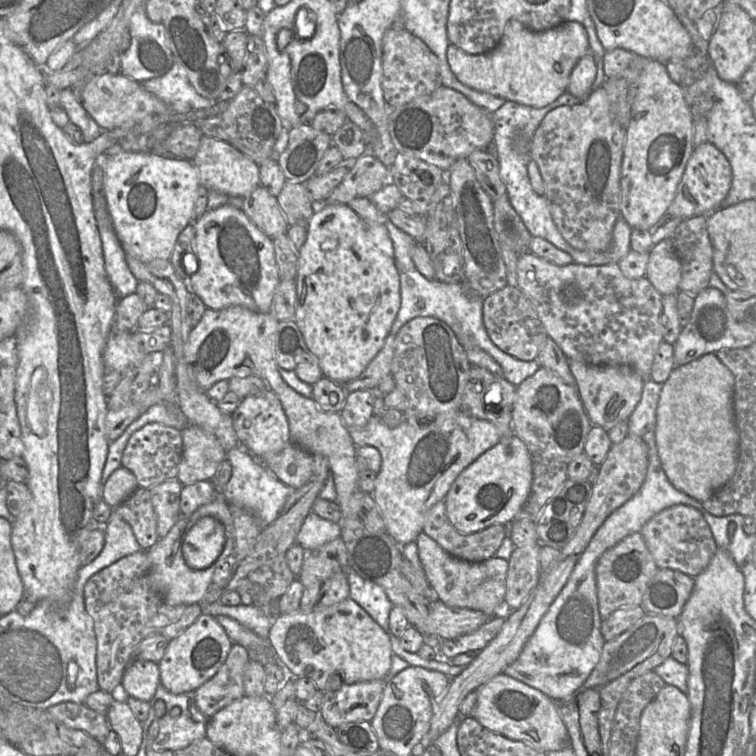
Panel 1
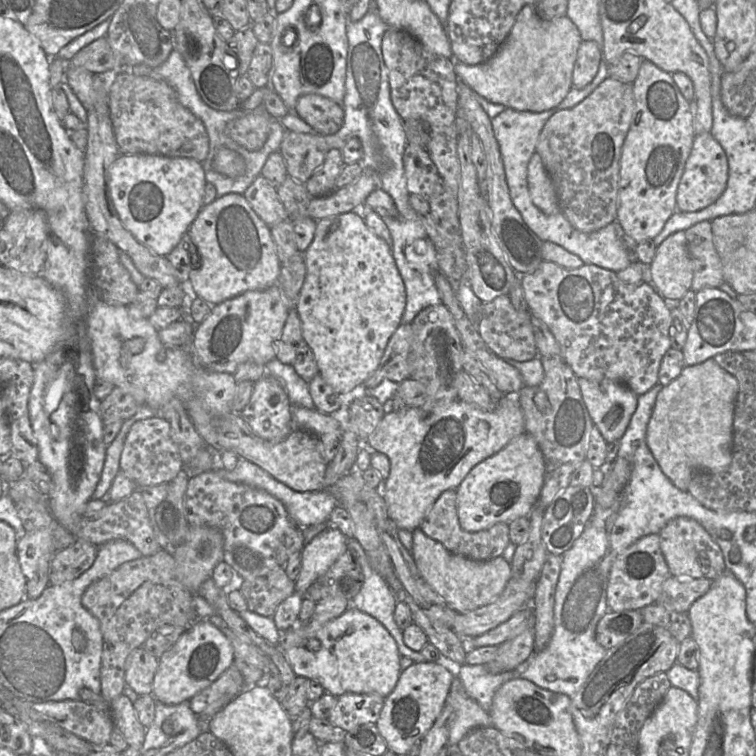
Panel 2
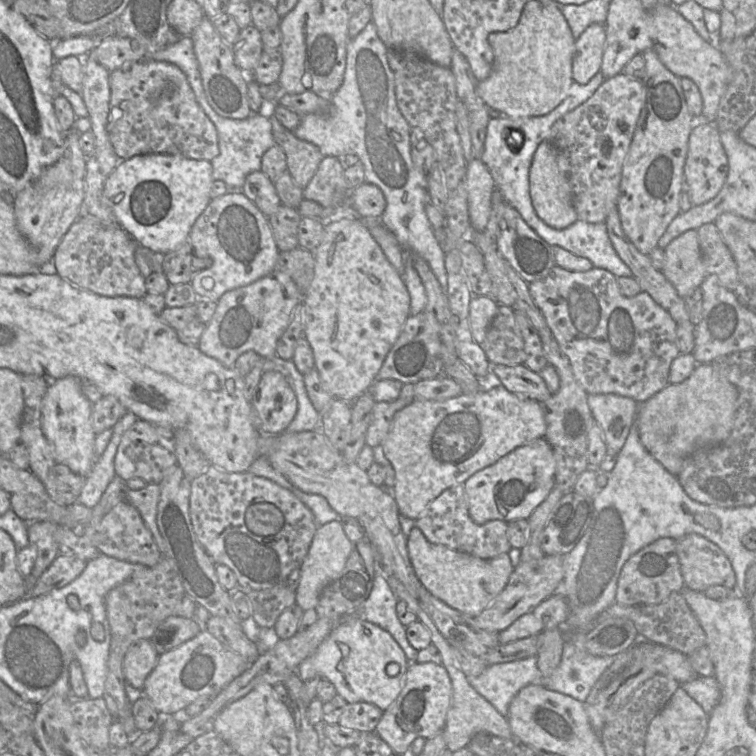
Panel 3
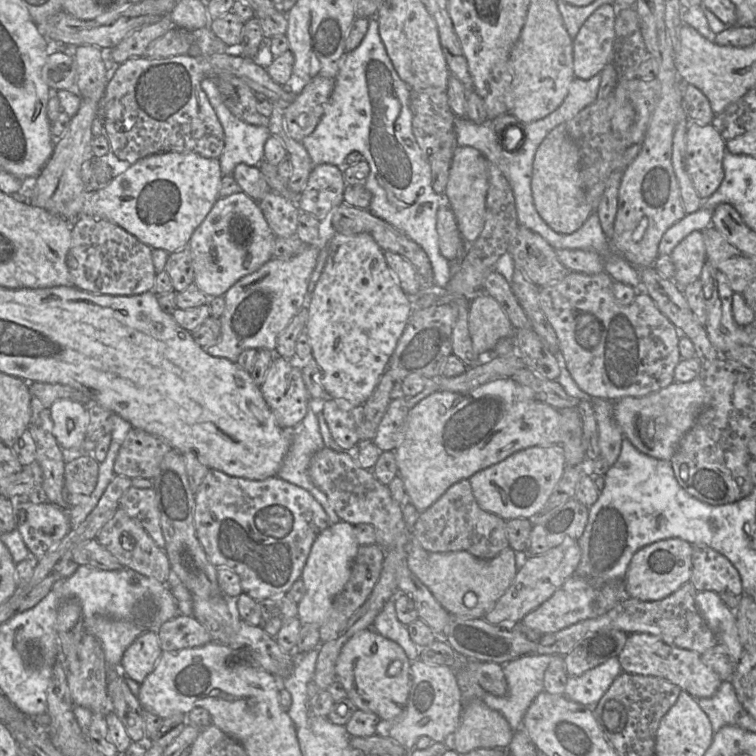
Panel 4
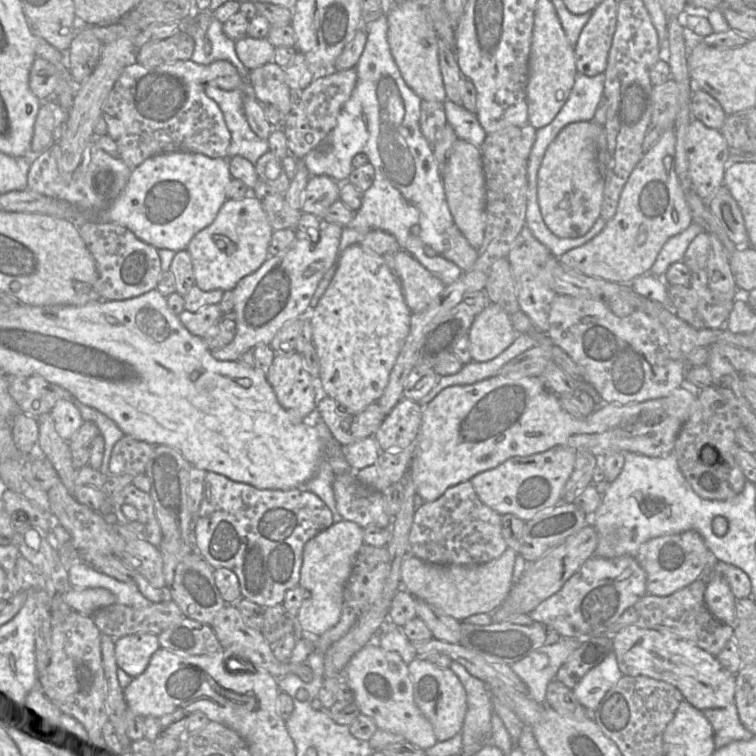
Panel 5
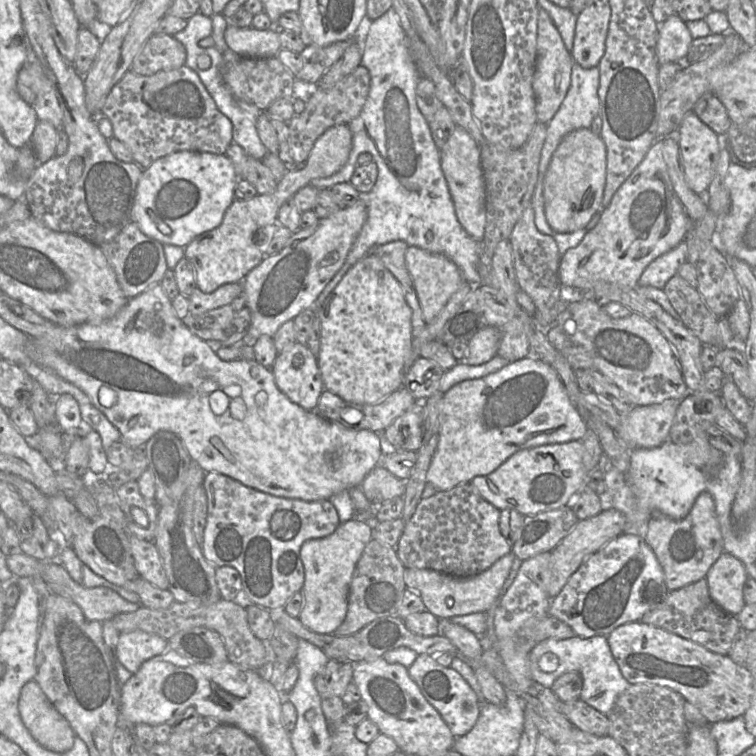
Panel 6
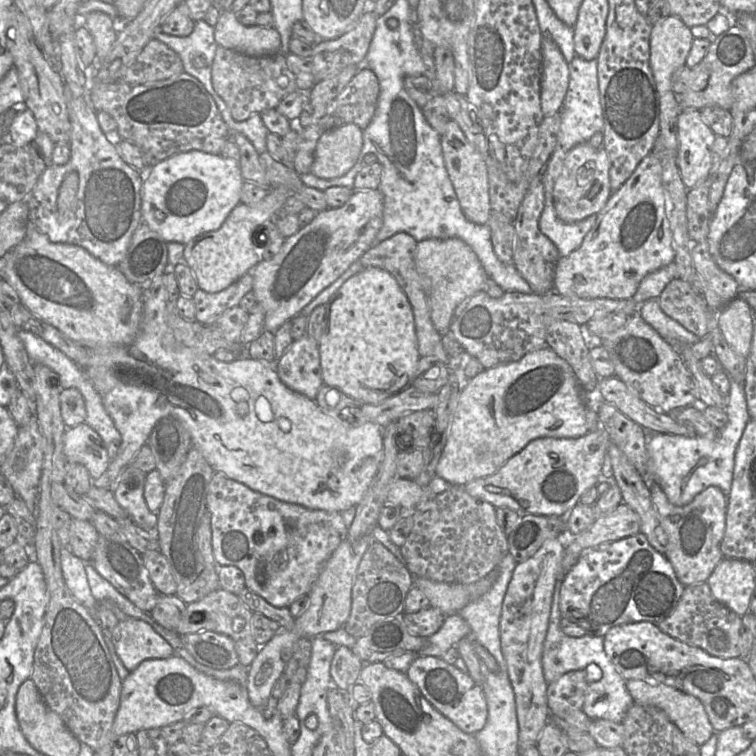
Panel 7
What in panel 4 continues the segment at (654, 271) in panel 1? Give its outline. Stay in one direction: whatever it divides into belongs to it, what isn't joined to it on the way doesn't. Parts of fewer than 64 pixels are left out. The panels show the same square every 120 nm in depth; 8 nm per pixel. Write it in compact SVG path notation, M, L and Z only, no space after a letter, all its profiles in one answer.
M693 231L687 235L671 252L675 266L673 281L684 288L700 278L706 262L706 248L702 231Z

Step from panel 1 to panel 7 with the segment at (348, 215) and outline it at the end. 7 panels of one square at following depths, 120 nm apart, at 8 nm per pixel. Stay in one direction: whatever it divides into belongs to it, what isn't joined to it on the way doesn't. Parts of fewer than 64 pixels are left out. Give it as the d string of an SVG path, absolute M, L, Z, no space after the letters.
M367 267L349 278L338 291L330 297L328 302L325 304L326 314L323 322L322 335L319 340L319 355L320 355L320 366L323 383L327 386L336 388L343 392L345 395L367 404L377 405L385 399L403 391L410 385L412 385L420 355L418 352L418 342L415 330L414 314L412 306L401 289L396 279L387 271L376 268Z

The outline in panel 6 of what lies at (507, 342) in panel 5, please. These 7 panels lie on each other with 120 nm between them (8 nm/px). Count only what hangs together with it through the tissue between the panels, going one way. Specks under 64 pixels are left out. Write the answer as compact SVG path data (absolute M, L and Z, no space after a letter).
M488 326L479 330L468 342L468 352L466 354L466 357L464 358L464 360L459 362L465 362L468 365L481 365L487 363L494 356L496 356L501 342L501 337L501 332L493 326Z

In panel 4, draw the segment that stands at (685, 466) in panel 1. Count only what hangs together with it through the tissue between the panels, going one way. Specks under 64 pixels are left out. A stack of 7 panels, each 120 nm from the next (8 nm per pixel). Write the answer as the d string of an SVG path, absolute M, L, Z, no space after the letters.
M700 376L689 382L674 381L669 386L646 396L620 398L614 401L613 417L624 437L640 452L671 461L682 438L708 405L709 392Z

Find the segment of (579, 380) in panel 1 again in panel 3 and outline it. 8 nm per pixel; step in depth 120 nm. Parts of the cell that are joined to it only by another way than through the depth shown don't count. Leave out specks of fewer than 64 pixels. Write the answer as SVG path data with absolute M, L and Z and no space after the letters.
M608 393L587 394L587 404L602 431L607 453L618 454L635 422L639 403L629 397Z

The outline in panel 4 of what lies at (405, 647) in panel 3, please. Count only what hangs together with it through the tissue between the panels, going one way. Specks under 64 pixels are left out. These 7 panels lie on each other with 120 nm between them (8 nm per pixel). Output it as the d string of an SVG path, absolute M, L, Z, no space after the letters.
M389 599L376 616L373 629L383 637L399 644L410 661L419 658L420 648L411 640L407 626L398 620L393 599Z

